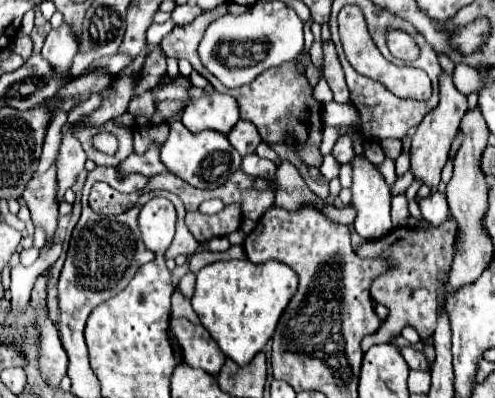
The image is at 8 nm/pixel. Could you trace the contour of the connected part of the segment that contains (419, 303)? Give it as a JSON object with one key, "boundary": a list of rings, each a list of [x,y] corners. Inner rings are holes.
{"boundary":[[[446,220],[442,226],[424,224],[420,228],[394,228],[380,240],[364,242],[358,248],[360,258],[386,258],[390,262],[390,270],[374,278],[370,294],[372,300],[384,304],[390,310],[390,316],[384,320],[380,330],[362,340],[362,350],[366,352],[374,344],[388,344],[394,336],[400,334],[404,326],[416,328],[420,340],[428,340],[434,334],[436,316],[444,302],[444,282],[450,270],[452,260],[452,244],[454,244],[456,224],[454,220]]]}

